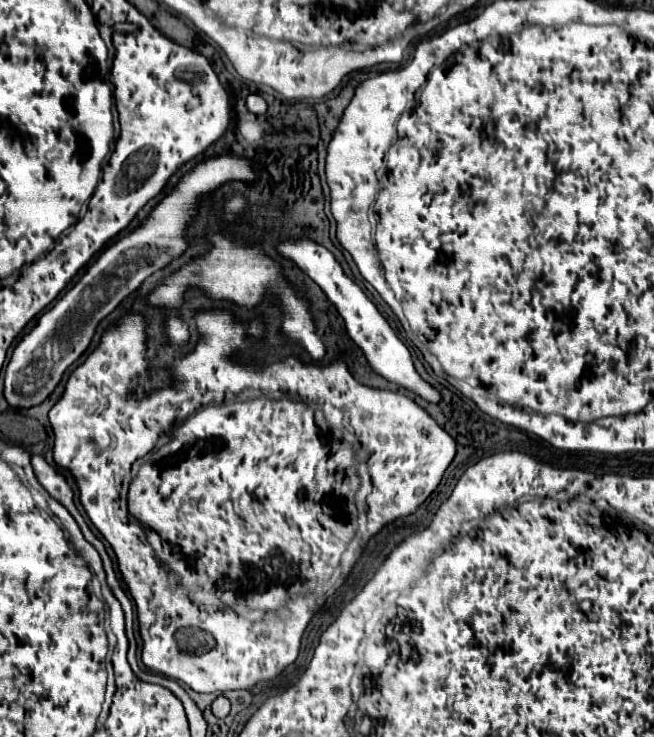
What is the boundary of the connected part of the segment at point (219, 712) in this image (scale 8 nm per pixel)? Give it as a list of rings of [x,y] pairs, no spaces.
[[[219,695],[219,697],[213,701],[211,711],[213,711],[213,715],[215,715],[217,719],[225,719],[227,713],[229,713],[229,701],[227,701],[223,695]]]

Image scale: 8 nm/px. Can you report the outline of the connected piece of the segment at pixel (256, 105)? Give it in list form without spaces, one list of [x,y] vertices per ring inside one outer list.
[[[250,94],[246,98],[246,106],[255,115],[263,115],[268,108],[266,101],[258,94]]]

